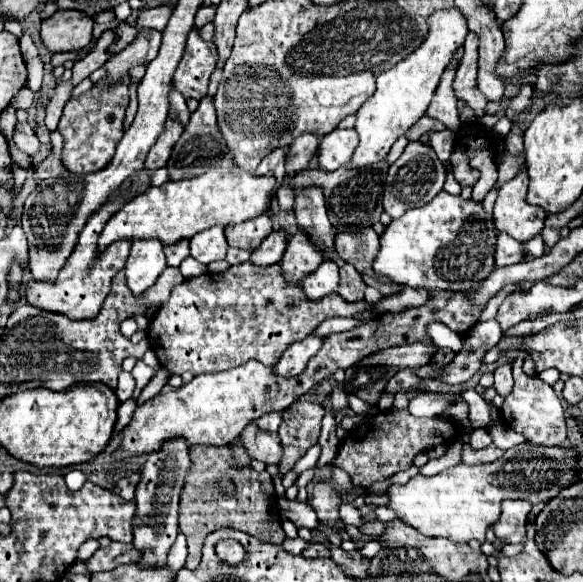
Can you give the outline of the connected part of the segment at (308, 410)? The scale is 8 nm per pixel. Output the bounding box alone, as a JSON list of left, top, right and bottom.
[278,399,324,473]

